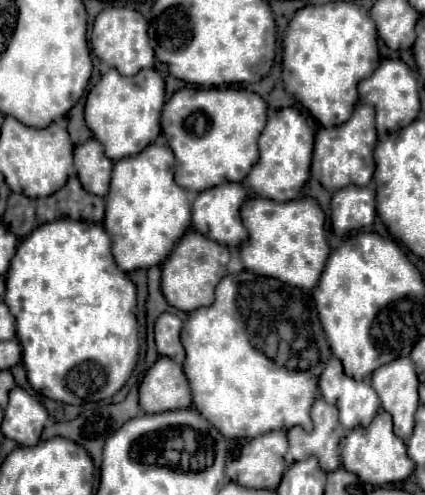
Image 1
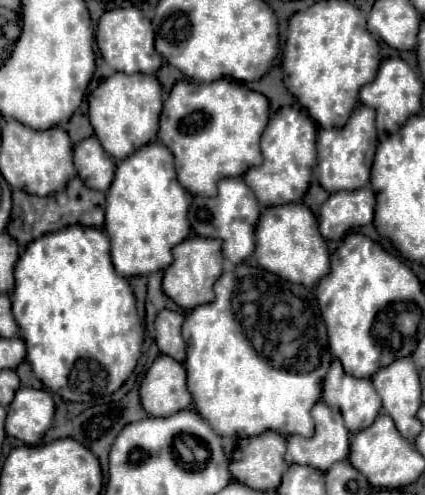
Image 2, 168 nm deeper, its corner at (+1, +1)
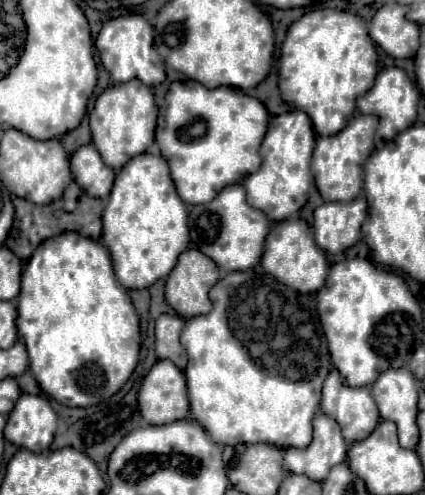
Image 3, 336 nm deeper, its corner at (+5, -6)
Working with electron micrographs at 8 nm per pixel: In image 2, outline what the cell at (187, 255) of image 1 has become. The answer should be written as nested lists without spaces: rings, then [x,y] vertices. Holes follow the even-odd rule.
[[[191,236],[187,240],[183,240],[181,244],[177,244],[177,248],[173,248],[173,264],[165,270],[165,294],[179,304],[181,308],[195,308],[199,304],[207,304],[213,302],[213,284],[215,280],[221,276],[223,270],[223,256],[221,256],[221,242],[219,240],[205,240],[201,236]],[[211,256],[211,258],[209,258]],[[201,260],[201,262],[199,262]],[[211,270],[211,272],[209,272]],[[209,278],[211,278],[211,296],[209,296]]]

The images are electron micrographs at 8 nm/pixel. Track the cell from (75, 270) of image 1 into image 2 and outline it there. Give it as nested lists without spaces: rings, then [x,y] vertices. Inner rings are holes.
[[[77,224],[33,240],[17,262],[11,302],[13,316],[27,344],[27,362],[33,374],[65,400],[83,402],[87,394],[109,396],[121,388],[137,366],[143,344],[141,318],[129,282],[121,278],[111,264],[109,238],[103,230]]]

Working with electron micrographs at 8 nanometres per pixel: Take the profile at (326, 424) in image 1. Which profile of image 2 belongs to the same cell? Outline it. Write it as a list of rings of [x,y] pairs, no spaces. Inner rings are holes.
[[[317,402],[311,410],[311,416],[315,420],[315,436],[313,438],[289,436],[285,460],[287,460],[287,464],[305,464],[305,466],[313,466],[321,472],[327,472],[337,460],[345,460],[349,456],[349,430],[345,428],[341,414],[331,410],[325,402]]]

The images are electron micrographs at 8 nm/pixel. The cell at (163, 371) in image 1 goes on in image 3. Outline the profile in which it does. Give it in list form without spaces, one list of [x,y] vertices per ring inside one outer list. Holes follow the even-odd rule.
[[[169,359],[157,361],[139,389],[139,411],[147,423],[173,423],[189,415],[185,373]]]

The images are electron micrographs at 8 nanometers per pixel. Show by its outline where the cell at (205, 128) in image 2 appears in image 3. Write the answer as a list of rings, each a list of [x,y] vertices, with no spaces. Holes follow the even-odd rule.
[[[197,81],[171,83],[165,95],[165,105],[159,109],[155,141],[161,149],[161,155],[167,159],[171,167],[171,177],[179,197],[191,205],[209,203],[209,199],[213,199],[213,195],[217,195],[223,187],[241,183],[245,175],[251,175],[253,171],[257,171],[261,165],[259,145],[267,131],[267,119],[269,115],[265,105],[255,97],[243,95],[243,91],[239,89],[233,89],[233,87],[205,89]]]

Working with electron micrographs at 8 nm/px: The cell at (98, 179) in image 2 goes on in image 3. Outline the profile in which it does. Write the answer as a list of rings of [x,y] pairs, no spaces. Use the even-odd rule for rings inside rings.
[[[93,143],[79,147],[71,155],[71,173],[77,181],[77,185],[89,195],[97,199],[107,199],[115,171],[107,167],[99,155],[99,151],[93,147]]]

